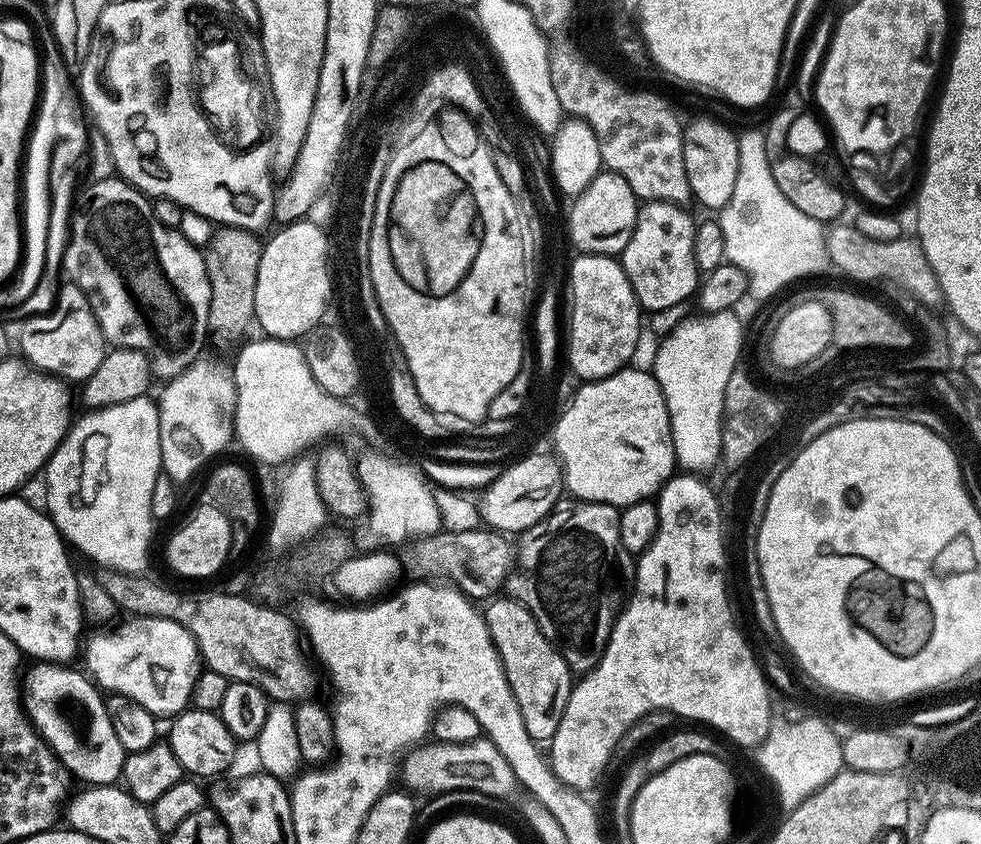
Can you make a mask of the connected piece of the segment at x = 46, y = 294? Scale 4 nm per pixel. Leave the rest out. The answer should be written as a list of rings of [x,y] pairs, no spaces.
[[[75,134],[63,137],[53,150],[52,168],[49,170],[49,190],[52,195],[52,205],[50,206],[49,233],[46,239],[44,273],[41,276],[41,280],[34,289],[32,289],[30,296],[14,308],[14,314],[16,314],[18,318],[17,321],[23,322],[26,320],[43,318],[51,312],[52,307],[56,304],[56,295],[59,294],[62,283],[64,248],[68,245],[70,217],[74,211],[74,193],[77,191],[76,167],[78,167],[79,164],[81,167],[85,156],[85,141]]]

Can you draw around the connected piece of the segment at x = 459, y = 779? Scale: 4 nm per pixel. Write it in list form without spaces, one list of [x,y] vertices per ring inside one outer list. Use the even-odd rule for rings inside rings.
[[[477,738],[470,743],[431,741],[419,745],[402,766],[403,787],[414,793],[433,796],[452,790],[472,790],[483,793],[492,800],[504,798],[517,789],[513,768],[494,746],[492,740]]]

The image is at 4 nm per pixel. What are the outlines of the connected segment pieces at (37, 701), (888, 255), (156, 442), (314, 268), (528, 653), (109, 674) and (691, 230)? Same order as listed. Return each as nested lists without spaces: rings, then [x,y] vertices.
[[[36,662],[31,665],[32,673],[25,675],[22,688],[26,693],[26,711],[33,728],[41,738],[52,747],[52,753],[64,763],[65,768],[73,777],[76,776],[88,786],[112,786],[121,779],[124,771],[125,751],[118,734],[114,730],[114,722],[108,716],[108,709],[103,699],[101,689],[83,671],[75,672],[72,666]]]
[[[837,223],[826,232],[828,238],[828,258],[831,267],[837,268],[852,280],[893,280],[897,288],[908,291],[920,306],[940,304],[940,283],[922,250],[919,239],[901,238],[894,241],[876,241],[863,236],[853,225]]]
[[[145,394],[131,398],[130,401],[124,401],[121,404],[106,405],[104,408],[85,411],[85,416],[81,420],[79,417],[68,429],[67,436],[57,446],[54,454],[42,469],[45,500],[43,503],[46,505],[48,515],[52,517],[54,526],[73,549],[76,547],[82,555],[89,556],[96,564],[101,564],[99,567],[104,570],[140,574],[145,571],[144,567],[148,564],[148,547],[152,544],[152,524],[154,525],[154,517],[150,510],[150,494],[154,494],[154,482],[162,474],[160,466],[160,409],[157,401],[153,397],[151,400],[150,397],[151,395]]]
[[[305,218],[303,220],[297,220],[294,224],[283,225],[279,230],[273,234],[269,240],[266,240],[266,243],[261,247],[260,250],[260,261],[258,262],[258,286],[254,286],[254,310],[256,311],[255,323],[260,324],[260,328],[265,337],[274,339],[274,340],[283,340],[285,342],[296,342],[301,338],[299,336],[307,337],[311,333],[312,327],[316,322],[318,322],[317,316],[320,314],[320,309],[323,308],[323,296],[326,296],[328,293],[328,281],[324,272],[324,240],[320,232],[317,231],[320,226],[319,223],[311,221],[311,219]]]
[[[493,599],[487,605],[489,608],[485,607],[482,612],[490,638],[500,655],[510,690],[514,692],[518,710],[522,710],[522,722],[526,722],[530,738],[537,742],[551,741],[558,730],[558,722],[562,722],[562,710],[566,710],[566,702],[572,693],[574,673],[562,658],[559,647],[551,644],[546,634],[542,634],[534,614],[530,614],[530,610],[526,610],[519,600],[500,599]]]
[[[141,616],[136,619],[128,618],[117,632],[108,632],[105,636],[96,636],[92,641],[87,641],[88,668],[91,679],[105,693],[125,696],[138,706],[157,718],[175,717],[189,707],[194,690],[194,682],[200,677],[202,661],[200,652],[196,648],[195,638],[189,634],[178,622],[170,622],[166,618],[150,618]]]
[[[649,200],[640,204],[640,213],[636,216],[636,225],[630,234],[630,242],[626,242],[624,251],[619,253],[620,265],[624,267],[626,278],[630,278],[630,286],[638,298],[641,309],[652,312],[664,312],[683,300],[697,295],[702,283],[702,273],[696,264],[696,226],[687,207],[671,204],[665,200]]]

